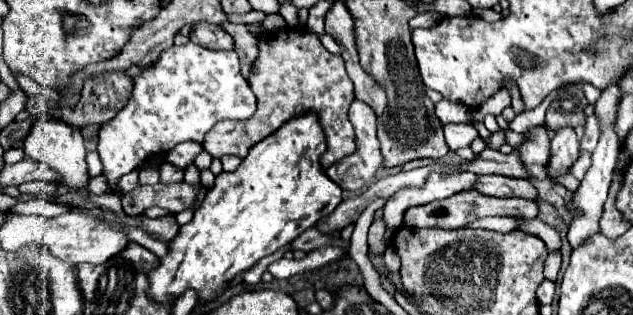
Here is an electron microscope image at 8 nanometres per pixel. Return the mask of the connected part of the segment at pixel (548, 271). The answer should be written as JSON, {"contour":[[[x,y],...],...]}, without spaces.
{"contour":[[[554,250],[552,254],[548,254],[546,266],[544,266],[544,276],[546,276],[548,280],[556,280],[556,274],[558,274],[558,270],[560,270],[560,262],[562,262],[560,252]]]}

